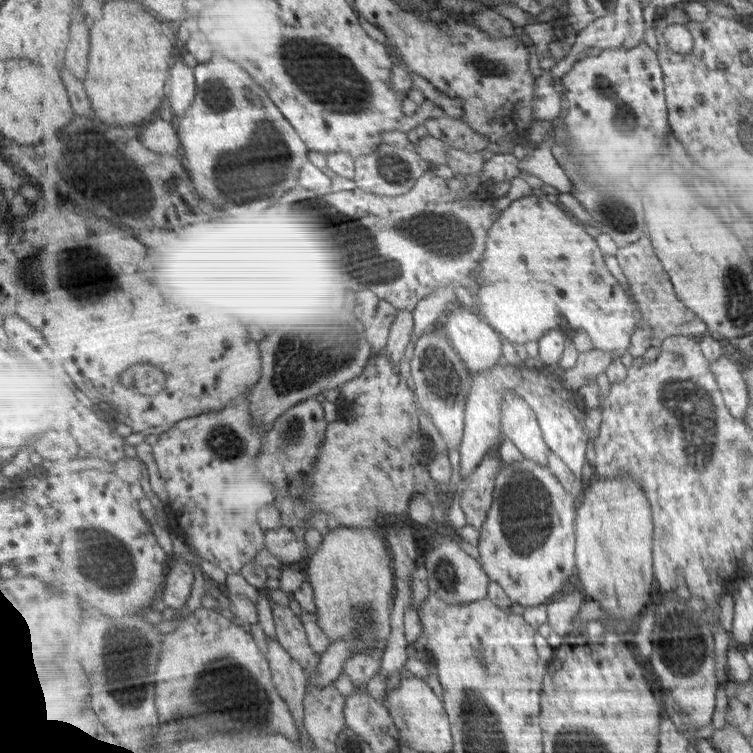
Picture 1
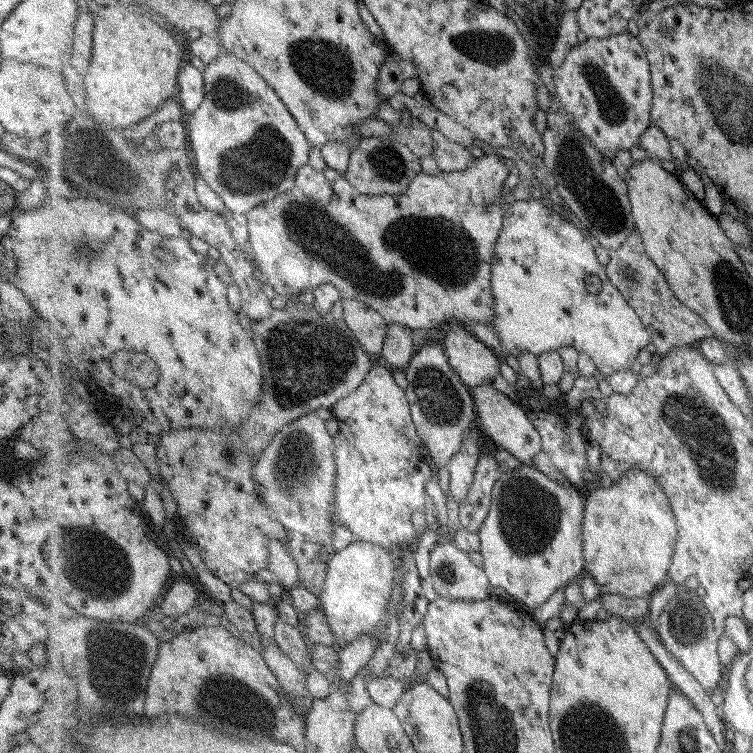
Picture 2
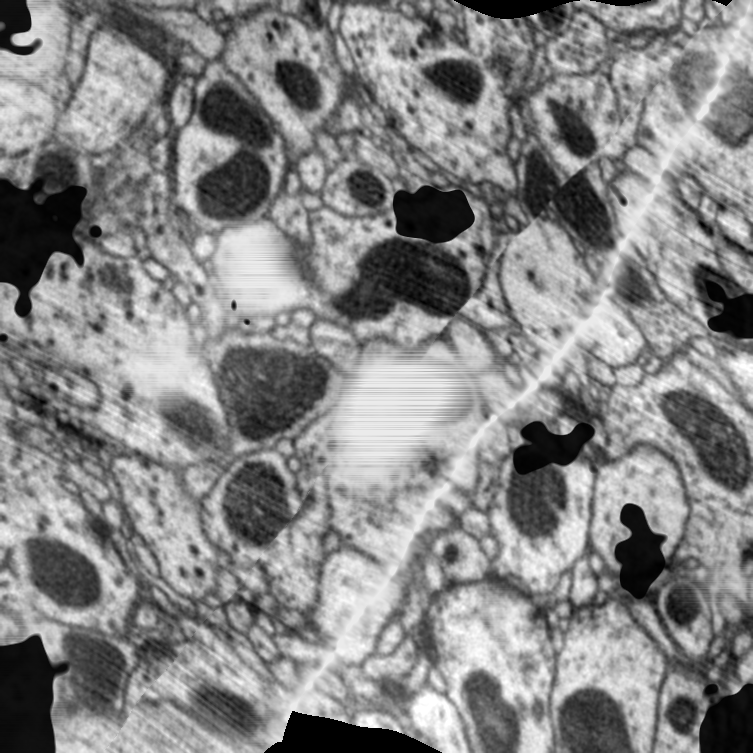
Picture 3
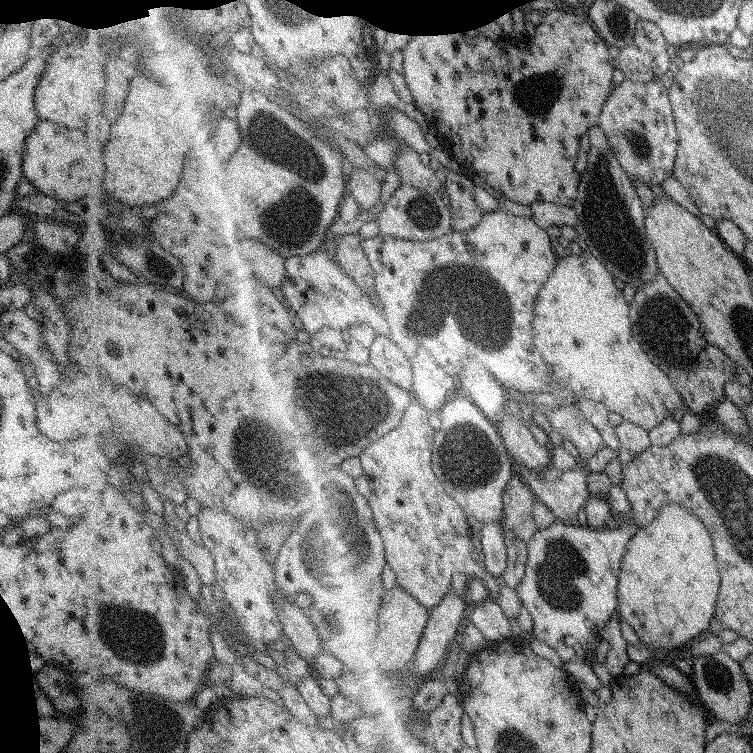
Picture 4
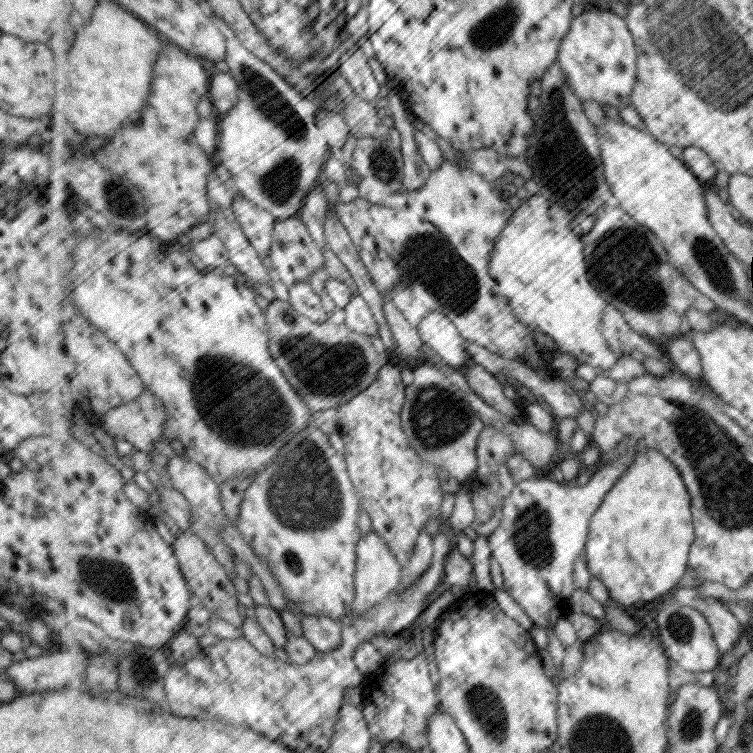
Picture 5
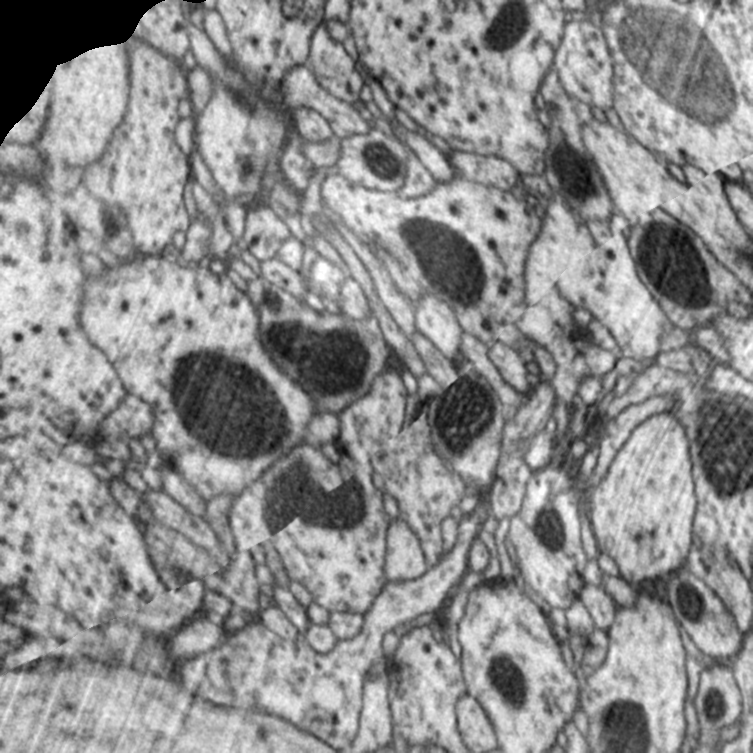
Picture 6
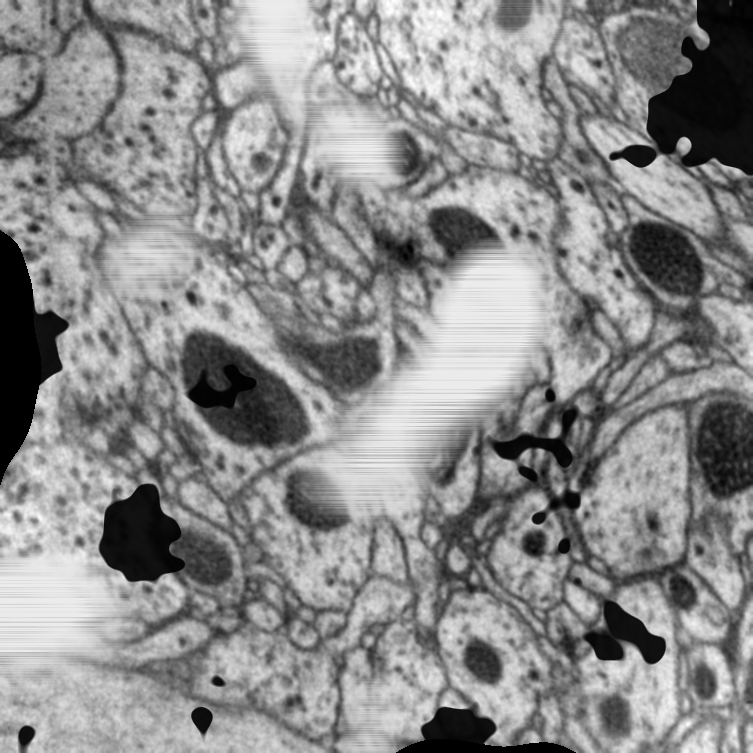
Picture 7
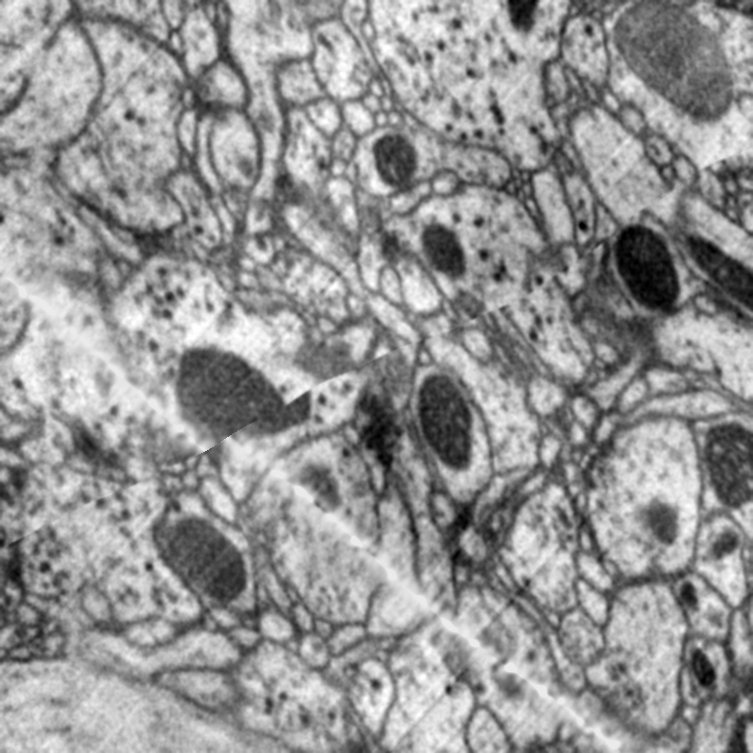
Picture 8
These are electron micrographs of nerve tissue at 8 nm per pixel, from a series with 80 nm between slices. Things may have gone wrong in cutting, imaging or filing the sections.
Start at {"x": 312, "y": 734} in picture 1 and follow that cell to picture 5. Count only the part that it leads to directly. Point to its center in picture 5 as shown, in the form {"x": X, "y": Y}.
{"x": 353, "y": 745}

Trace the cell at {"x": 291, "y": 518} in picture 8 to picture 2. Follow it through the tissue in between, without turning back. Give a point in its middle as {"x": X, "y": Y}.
{"x": 296, "y": 476}

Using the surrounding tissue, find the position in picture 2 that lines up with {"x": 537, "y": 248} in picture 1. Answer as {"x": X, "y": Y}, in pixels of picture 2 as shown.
{"x": 537, "y": 262}

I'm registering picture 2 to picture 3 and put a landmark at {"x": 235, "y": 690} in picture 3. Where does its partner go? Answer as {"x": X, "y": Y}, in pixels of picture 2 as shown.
{"x": 254, "y": 687}

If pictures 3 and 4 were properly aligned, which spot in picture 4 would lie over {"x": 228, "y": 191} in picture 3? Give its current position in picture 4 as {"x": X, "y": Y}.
{"x": 285, "y": 221}

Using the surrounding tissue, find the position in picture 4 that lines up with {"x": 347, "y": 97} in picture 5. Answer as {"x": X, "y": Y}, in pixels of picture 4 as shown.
{"x": 382, "y": 145}

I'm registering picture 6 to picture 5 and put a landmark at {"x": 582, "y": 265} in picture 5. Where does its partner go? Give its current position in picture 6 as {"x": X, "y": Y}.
{"x": 630, "y": 259}

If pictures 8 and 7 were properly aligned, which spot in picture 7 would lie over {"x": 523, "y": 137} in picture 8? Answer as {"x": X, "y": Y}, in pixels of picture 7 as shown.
{"x": 527, "y": 127}

